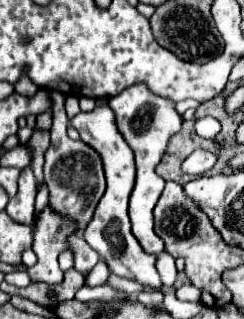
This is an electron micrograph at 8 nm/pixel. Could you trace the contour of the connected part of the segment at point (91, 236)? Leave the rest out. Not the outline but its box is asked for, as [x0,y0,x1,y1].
[70,104,162,290]

